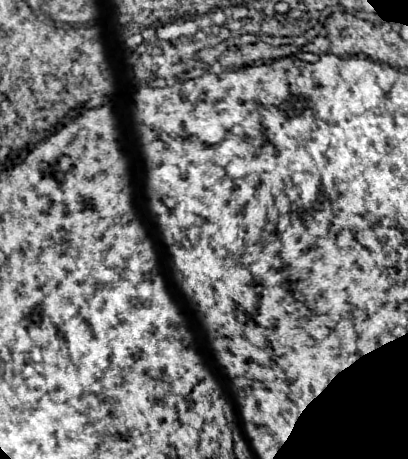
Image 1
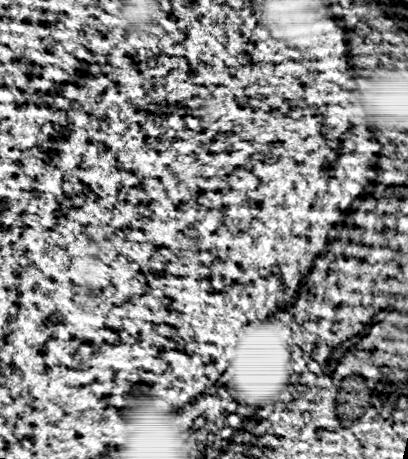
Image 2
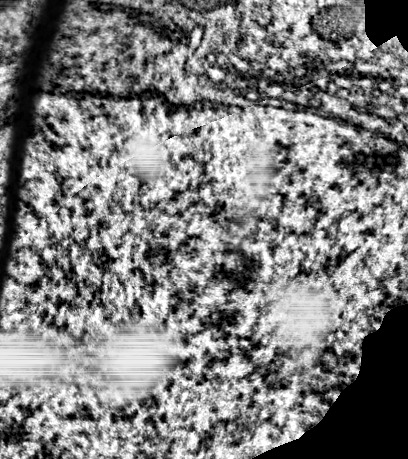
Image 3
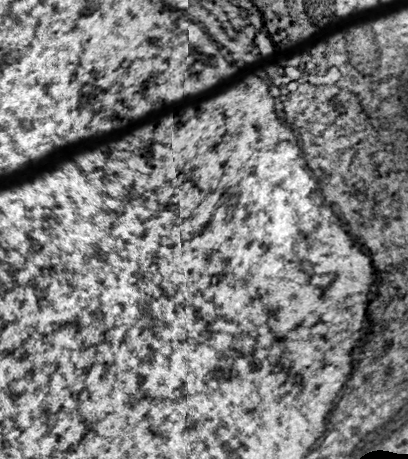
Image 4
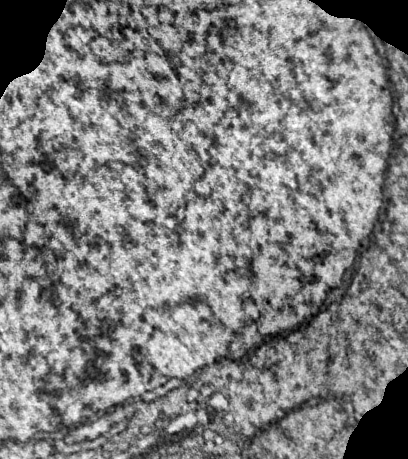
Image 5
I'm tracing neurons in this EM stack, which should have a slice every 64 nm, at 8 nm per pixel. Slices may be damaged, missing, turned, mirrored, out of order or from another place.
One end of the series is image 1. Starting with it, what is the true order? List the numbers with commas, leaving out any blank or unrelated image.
1, 5, 2, 3, 4

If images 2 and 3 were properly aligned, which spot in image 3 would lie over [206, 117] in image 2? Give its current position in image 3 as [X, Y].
[65, 240]

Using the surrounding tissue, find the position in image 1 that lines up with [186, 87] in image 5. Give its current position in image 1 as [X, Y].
[159, 359]

